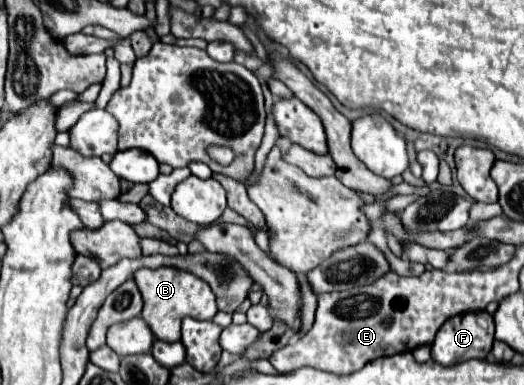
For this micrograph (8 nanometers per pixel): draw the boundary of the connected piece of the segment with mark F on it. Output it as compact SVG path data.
M487 311L457 315L445 321L443 327L437 331L437 337L431 345L431 357L445 367L469 359L485 359L493 347L493 341L495 341L495 325L493 325L493 317Z

